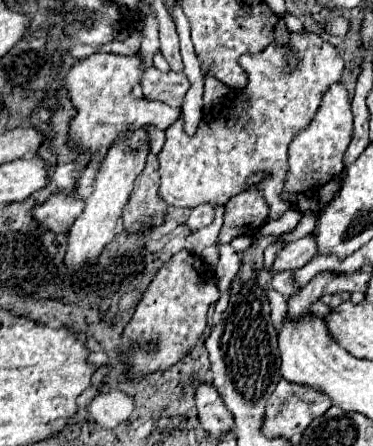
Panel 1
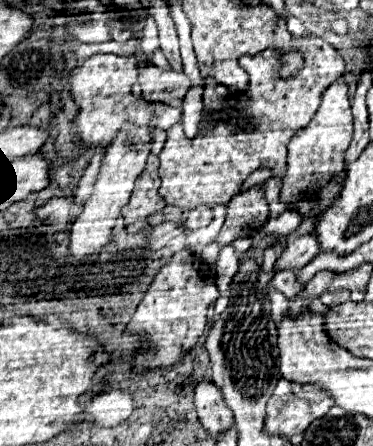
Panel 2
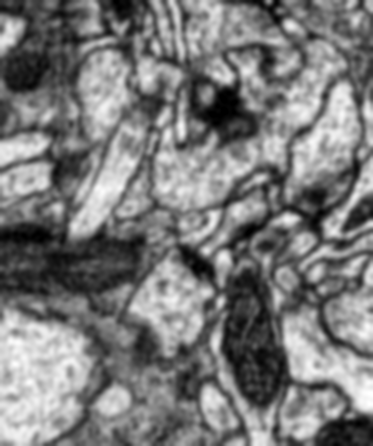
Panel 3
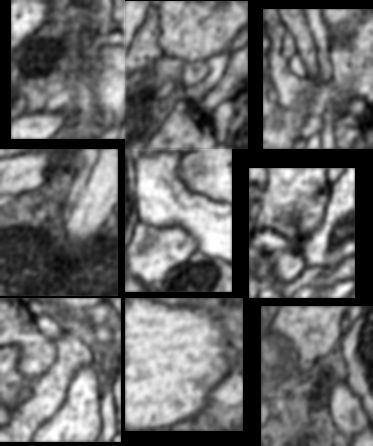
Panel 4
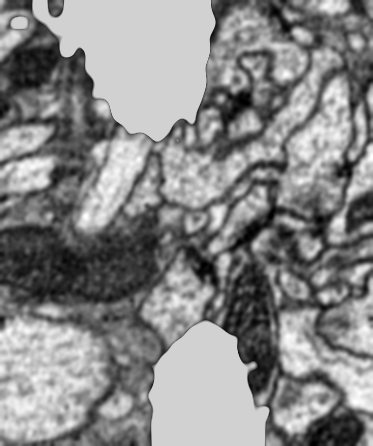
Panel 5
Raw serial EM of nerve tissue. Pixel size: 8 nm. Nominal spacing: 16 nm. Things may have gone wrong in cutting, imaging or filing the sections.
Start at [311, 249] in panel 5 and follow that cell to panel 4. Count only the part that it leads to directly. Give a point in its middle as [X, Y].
[291, 265]

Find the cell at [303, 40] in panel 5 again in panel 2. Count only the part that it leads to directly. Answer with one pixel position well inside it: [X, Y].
[297, 29]

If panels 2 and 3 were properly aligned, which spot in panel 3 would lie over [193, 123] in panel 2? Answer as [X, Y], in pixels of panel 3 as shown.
[184, 123]

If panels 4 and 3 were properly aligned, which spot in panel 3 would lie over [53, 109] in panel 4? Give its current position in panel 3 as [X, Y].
[46, 123]

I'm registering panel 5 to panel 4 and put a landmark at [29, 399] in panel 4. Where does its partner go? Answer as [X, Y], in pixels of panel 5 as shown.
[281, 106]

